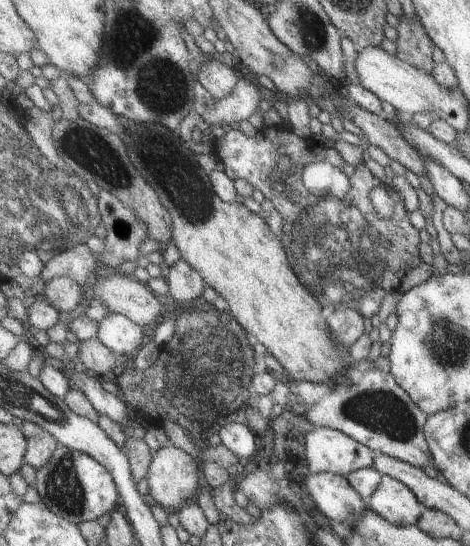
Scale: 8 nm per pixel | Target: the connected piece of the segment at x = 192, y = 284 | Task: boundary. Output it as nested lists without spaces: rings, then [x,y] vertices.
[[[182,259],[170,267],[165,284],[166,290],[163,292],[174,297],[176,301],[188,301],[188,303],[200,299],[205,290],[202,277]]]

